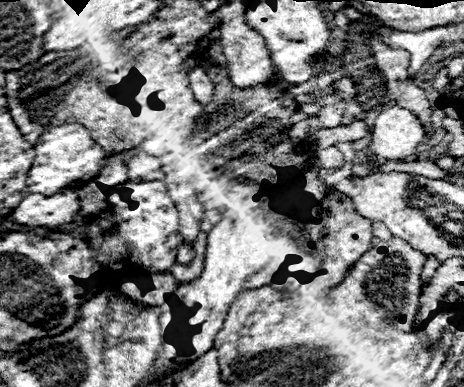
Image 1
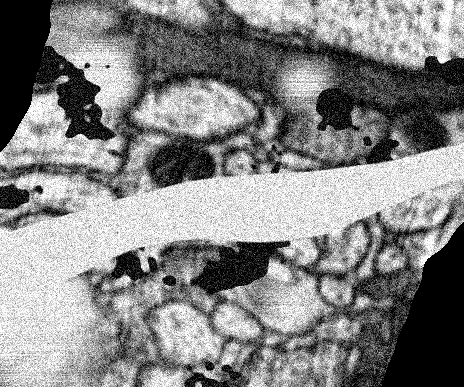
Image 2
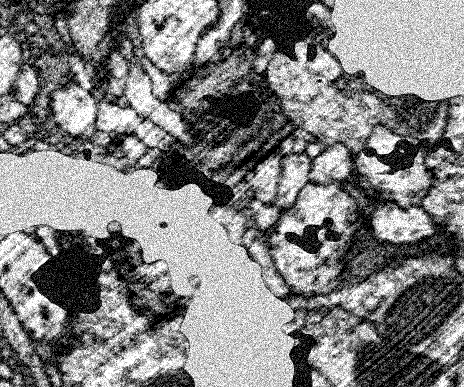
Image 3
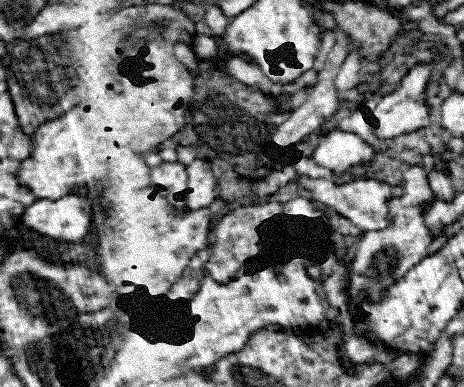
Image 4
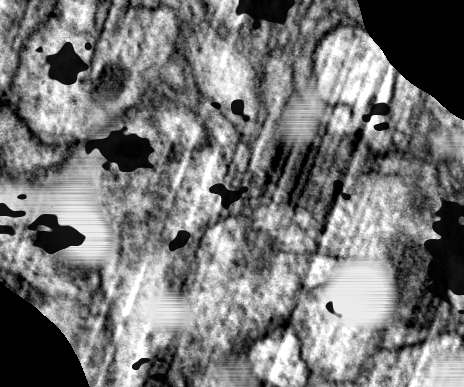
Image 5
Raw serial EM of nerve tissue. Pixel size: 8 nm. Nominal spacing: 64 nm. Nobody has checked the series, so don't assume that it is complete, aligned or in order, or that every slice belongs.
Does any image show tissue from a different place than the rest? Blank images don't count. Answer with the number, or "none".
2

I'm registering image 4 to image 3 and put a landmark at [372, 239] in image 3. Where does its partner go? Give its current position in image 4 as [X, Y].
[86, 231]

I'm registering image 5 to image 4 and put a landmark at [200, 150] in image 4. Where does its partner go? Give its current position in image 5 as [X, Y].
[297, 201]

